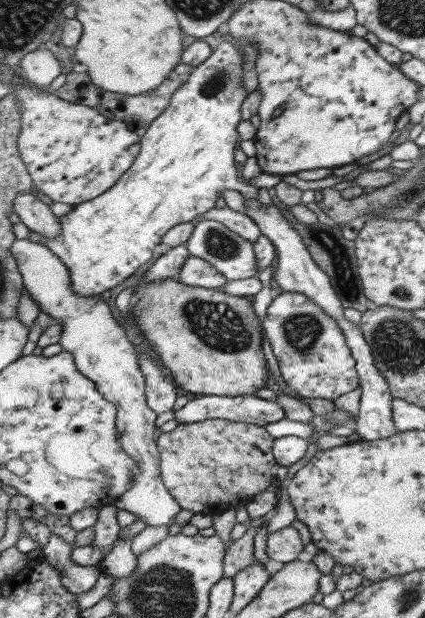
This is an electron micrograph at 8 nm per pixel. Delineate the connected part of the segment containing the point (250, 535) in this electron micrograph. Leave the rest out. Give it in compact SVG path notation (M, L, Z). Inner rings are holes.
M270 514L257 518L257 520L249 520L247 530L243 537L232 542L227 547L226 557L224 560L224 577L234 578L239 572L243 572L248 566L256 561L255 541L258 530L267 523L271 518Z

